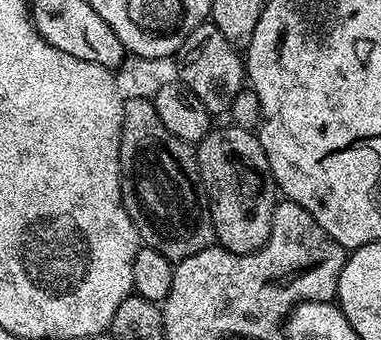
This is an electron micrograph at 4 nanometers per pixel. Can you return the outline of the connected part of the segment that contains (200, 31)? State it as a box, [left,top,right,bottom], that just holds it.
[178,24,245,114]

